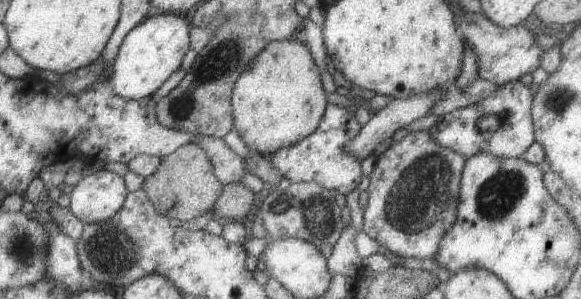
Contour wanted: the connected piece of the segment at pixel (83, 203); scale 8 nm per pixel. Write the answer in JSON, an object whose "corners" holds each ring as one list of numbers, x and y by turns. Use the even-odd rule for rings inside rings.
{"corners":[[104,168,81,177,69,194,69,210,82,224,102,223,120,211,128,191,124,179]]}

